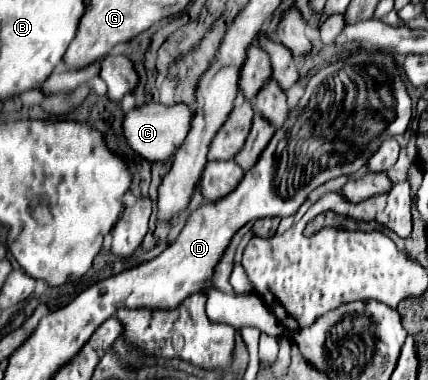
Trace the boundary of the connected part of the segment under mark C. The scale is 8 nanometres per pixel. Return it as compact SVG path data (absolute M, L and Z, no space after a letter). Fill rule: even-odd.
M151 103L151 105L143 105L137 107L129 113L125 113L123 117L123 137L127 141L127 145L145 161L165 161L169 157L173 157L173 153L177 151L177 147L183 143L183 139L187 137L189 125L191 125L191 109L183 103L179 105L171 105L171 107L163 107L159 103Z

